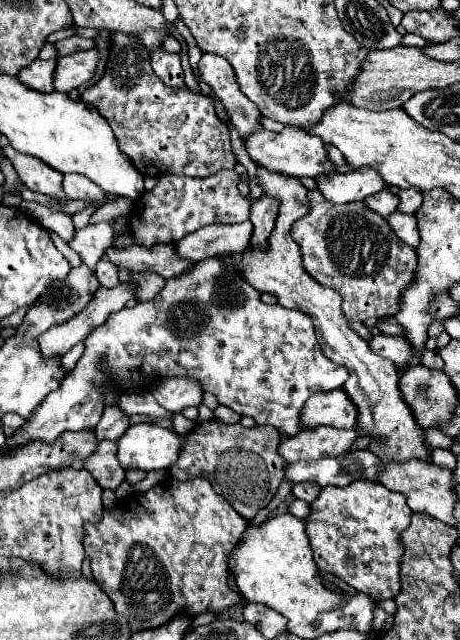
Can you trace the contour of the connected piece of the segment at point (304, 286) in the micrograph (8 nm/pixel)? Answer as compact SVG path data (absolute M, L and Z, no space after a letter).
M258 167L258 179L262 185L262 191L270 197L276 197L280 201L280 213L276 219L276 227L270 233L266 249L250 247L244 253L236 253L232 257L224 257L224 263L234 267L246 283L250 283L260 293L272 293L276 295L278 303L288 309L298 309L306 313L316 327L316 337L322 347L322 353L332 359L338 365L344 365L350 373L348 381L342 385L342 391L348 395L348 399L358 409L358 421L356 429L360 429L362 435L368 435L372 443L368 445L368 451L372 451L376 457L388 463L404 463L408 459L430 459L430 447L424 443L426 435L424 431L414 423L414 417L408 409L408 405L402 401L398 391L398 369L390 359L384 359L376 353L372 353L368 341L364 341L358 333L354 333L348 325L348 319L342 315L342 295L330 287L322 287L316 283L308 271L302 267L302 253L298 243L290 237L290 227L296 219L304 217L308 213L308 189L296 179L286 177L280 173L270 173L262 167Z

